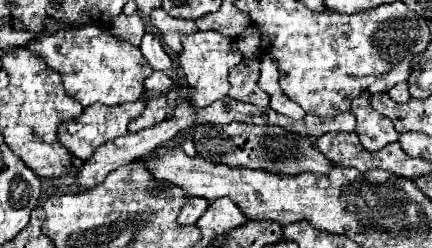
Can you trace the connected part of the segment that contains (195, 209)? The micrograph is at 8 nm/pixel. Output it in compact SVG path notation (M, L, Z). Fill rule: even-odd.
M190 198L190 200L182 206L182 210L180 210L180 214L178 214L178 222L184 224L184 226L196 224L196 220L206 212L206 208L208 208L208 202L206 202L204 198Z

